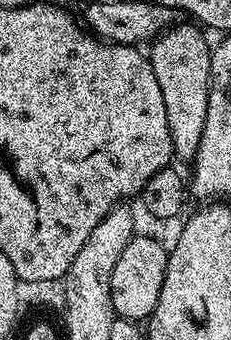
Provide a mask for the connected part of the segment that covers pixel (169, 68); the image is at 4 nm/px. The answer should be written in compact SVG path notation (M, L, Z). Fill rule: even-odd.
M175 24L163 30L148 50L152 72L156 72L156 84L160 84L160 92L164 96L164 112L168 114L168 132L172 136L174 158L186 164L193 163L196 148L200 146L204 116L208 116L210 91L212 46L206 43L205 36L201 34L203 31L197 25L194 26Z

